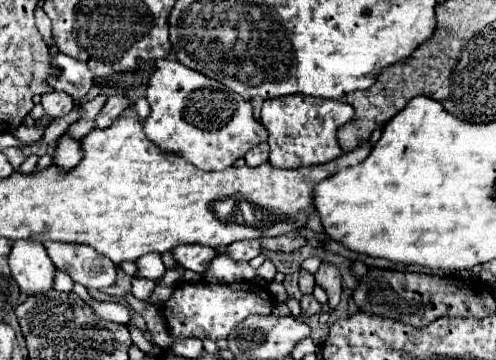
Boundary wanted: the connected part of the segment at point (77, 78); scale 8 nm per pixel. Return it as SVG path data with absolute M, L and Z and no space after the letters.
M58 54L56 58L52 58L52 66L58 68L60 74L50 76L48 84L54 90L68 92L74 100L82 100L94 84L94 76L90 74L88 66L66 54Z

